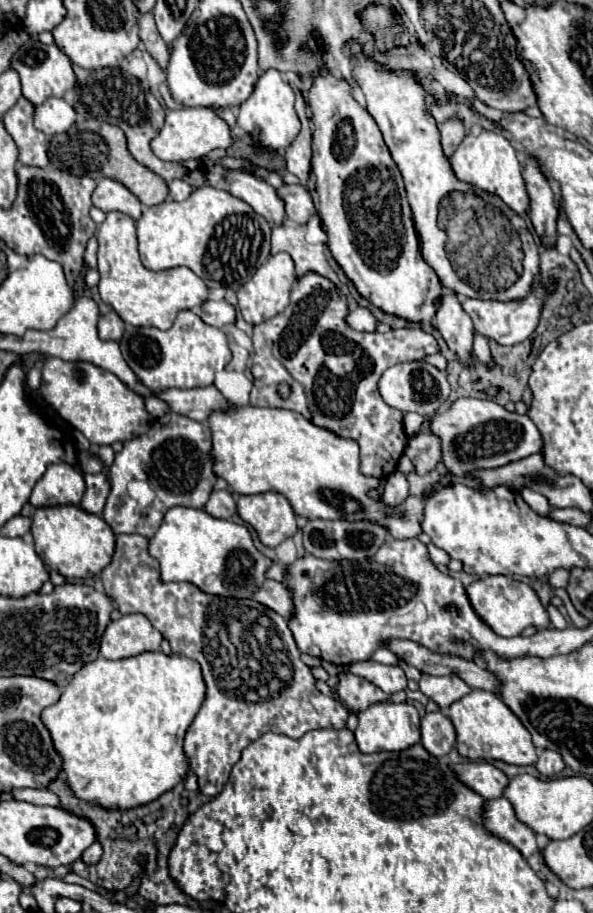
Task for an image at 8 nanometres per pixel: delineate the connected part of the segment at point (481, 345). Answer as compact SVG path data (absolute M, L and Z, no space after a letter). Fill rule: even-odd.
M475 335L475 355L483 365L493 369L495 363L493 363L493 357L491 357L491 351L489 351L489 341L481 335Z

